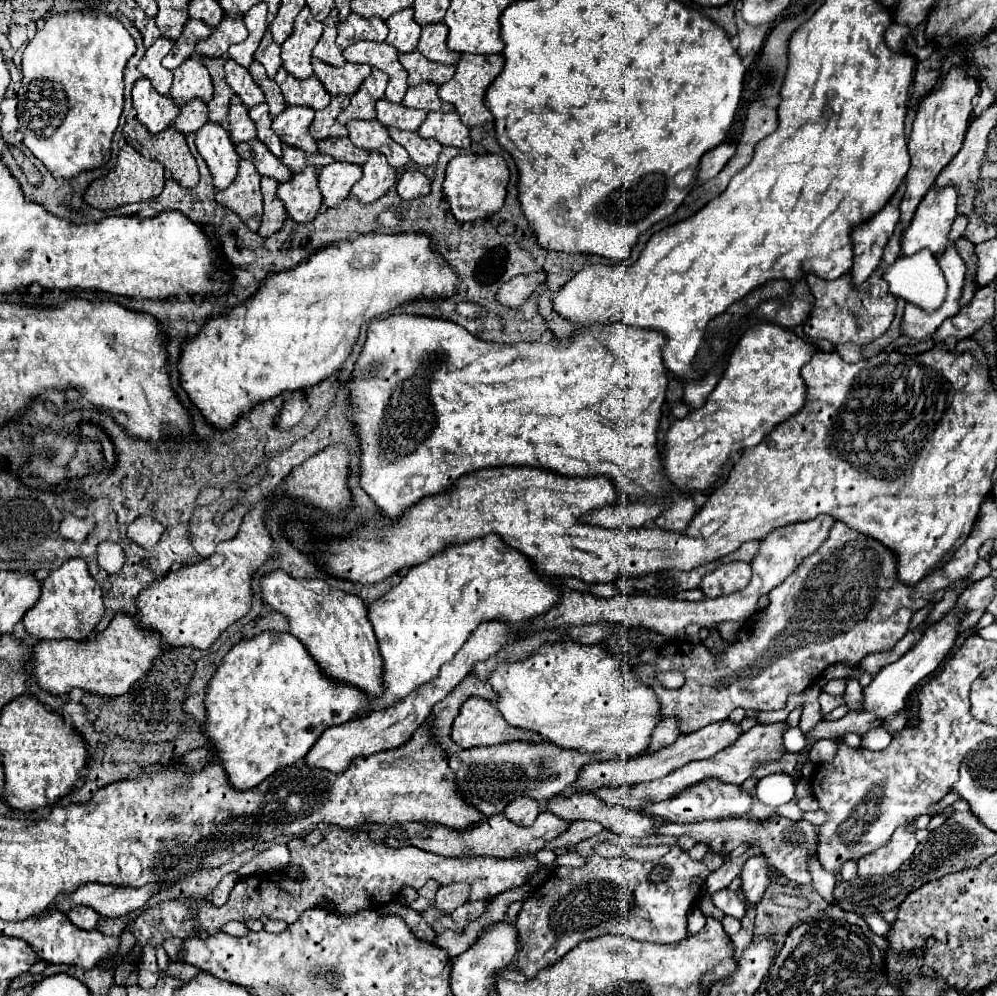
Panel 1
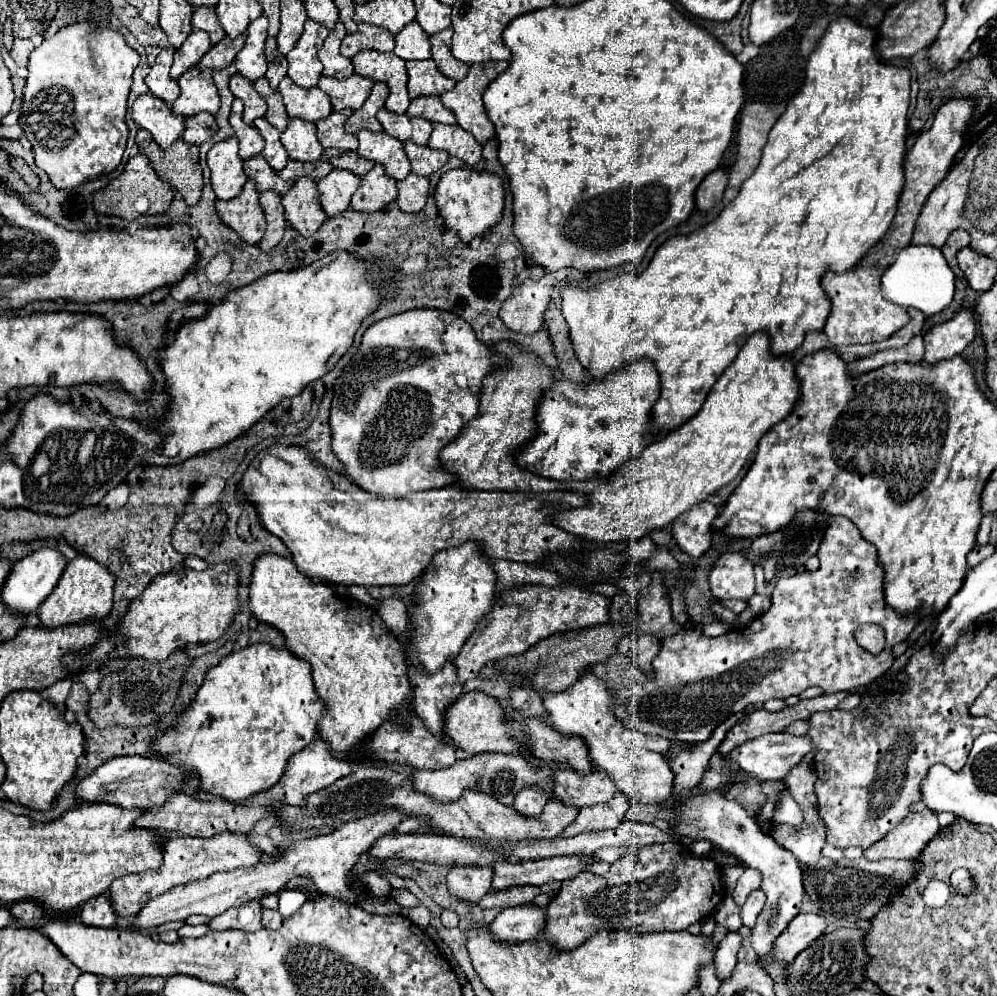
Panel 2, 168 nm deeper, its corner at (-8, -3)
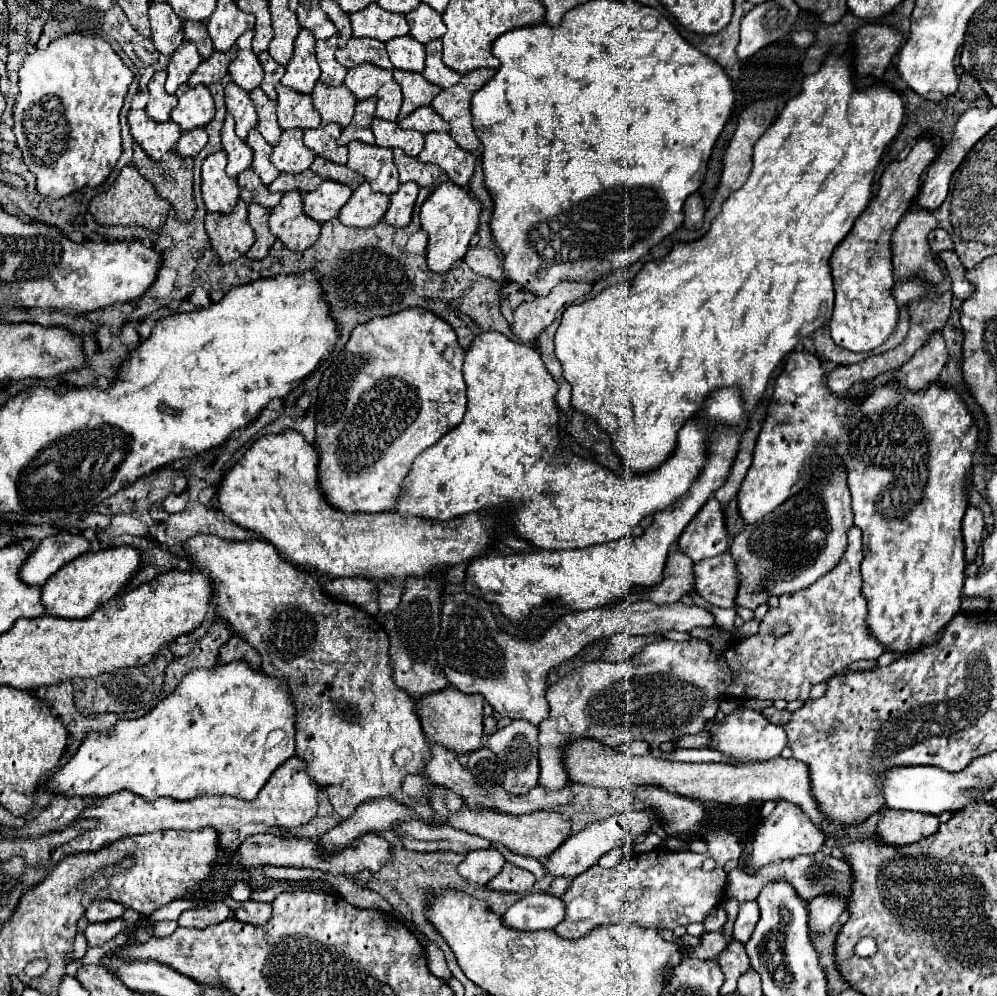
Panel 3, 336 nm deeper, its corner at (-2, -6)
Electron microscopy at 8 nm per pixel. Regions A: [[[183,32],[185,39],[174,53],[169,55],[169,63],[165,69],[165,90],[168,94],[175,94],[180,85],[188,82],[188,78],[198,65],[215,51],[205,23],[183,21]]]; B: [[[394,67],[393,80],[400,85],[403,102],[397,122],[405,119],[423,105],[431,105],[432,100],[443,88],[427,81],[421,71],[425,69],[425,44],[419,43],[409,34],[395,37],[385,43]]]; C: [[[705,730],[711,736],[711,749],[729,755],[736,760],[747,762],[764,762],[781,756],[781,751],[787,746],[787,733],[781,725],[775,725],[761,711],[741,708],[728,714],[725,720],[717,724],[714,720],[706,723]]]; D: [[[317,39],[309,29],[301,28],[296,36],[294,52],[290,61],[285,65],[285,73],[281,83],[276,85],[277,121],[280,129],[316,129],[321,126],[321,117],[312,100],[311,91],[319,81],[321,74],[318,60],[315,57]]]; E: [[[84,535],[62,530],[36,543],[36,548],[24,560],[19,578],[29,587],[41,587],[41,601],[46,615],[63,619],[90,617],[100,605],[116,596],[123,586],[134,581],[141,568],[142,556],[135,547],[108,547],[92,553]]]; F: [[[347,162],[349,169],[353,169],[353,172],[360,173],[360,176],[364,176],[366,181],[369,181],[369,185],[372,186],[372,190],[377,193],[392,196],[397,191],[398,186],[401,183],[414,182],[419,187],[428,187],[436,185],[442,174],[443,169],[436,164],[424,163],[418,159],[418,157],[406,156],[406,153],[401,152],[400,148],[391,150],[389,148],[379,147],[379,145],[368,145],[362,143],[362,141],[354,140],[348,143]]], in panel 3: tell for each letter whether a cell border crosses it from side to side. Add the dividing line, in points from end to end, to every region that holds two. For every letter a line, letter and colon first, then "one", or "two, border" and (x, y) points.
A: two, border (185, 39), (190, 40), (195, 45), (197, 53), (203, 59)
B: two, border (394, 69), (407, 71), (420, 72)
C: one
D: two, border (280, 83), (301, 93), (310, 94)
E: two, border (89, 551), (79, 554), (64, 564), (41, 588)
F: two, border (393, 150), (393, 162), (400, 183)

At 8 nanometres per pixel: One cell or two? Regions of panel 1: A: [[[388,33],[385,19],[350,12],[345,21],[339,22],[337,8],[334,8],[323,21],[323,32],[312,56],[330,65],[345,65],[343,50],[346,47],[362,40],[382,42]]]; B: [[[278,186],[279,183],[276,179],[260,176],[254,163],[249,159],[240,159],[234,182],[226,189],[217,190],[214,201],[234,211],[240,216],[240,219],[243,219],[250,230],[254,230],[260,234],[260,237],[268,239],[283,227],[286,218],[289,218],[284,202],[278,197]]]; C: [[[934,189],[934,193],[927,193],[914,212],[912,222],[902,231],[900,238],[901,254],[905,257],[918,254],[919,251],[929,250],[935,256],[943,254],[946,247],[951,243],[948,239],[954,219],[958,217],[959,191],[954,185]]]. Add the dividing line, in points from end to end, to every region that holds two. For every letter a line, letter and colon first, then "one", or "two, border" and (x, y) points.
A: two, border (339, 22), (336, 25), (335, 42), (342, 50)
B: two, border (261, 176), (262, 211), (258, 231)
C: one

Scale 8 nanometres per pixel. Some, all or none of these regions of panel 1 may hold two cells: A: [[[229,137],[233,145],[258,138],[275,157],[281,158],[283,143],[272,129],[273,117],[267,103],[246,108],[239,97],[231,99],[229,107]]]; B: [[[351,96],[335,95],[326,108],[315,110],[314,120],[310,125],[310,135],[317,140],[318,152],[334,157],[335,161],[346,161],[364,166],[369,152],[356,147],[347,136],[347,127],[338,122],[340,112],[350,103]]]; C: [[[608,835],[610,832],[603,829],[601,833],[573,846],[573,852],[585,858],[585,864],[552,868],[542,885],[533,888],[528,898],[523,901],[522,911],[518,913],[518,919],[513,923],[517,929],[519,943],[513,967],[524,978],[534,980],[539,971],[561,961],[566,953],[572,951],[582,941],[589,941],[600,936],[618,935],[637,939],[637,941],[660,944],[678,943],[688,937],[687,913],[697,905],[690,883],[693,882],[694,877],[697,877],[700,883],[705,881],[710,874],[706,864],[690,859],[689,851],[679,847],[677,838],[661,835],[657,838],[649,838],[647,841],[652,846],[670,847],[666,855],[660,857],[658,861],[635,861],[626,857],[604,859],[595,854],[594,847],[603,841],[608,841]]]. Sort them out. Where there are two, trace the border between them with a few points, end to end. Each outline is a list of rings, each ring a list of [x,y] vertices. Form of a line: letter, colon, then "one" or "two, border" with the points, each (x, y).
A: two, border (249, 108), (249, 117), (254, 123), (257, 137)
B: two, border (347, 136), (328, 137), (317, 141)
C: one

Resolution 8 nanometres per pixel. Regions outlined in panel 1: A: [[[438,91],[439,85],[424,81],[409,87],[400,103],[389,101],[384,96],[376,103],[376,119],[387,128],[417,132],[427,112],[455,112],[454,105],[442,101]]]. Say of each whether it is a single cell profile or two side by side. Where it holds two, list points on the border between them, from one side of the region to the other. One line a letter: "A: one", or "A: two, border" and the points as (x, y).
A: two, border (400, 102), (406, 106), (421, 108), (427, 111)

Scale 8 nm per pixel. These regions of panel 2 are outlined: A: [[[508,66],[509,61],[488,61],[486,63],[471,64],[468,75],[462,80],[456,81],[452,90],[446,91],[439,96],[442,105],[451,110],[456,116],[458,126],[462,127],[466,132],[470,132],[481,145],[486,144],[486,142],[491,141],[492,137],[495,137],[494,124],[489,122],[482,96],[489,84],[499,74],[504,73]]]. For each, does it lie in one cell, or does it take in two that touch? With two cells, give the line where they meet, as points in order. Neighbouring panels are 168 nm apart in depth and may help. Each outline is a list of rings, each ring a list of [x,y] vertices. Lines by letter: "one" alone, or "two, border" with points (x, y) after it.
A: one

